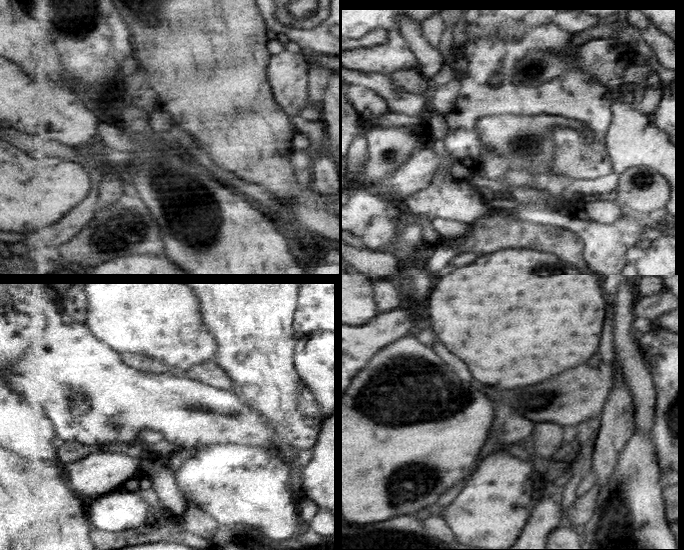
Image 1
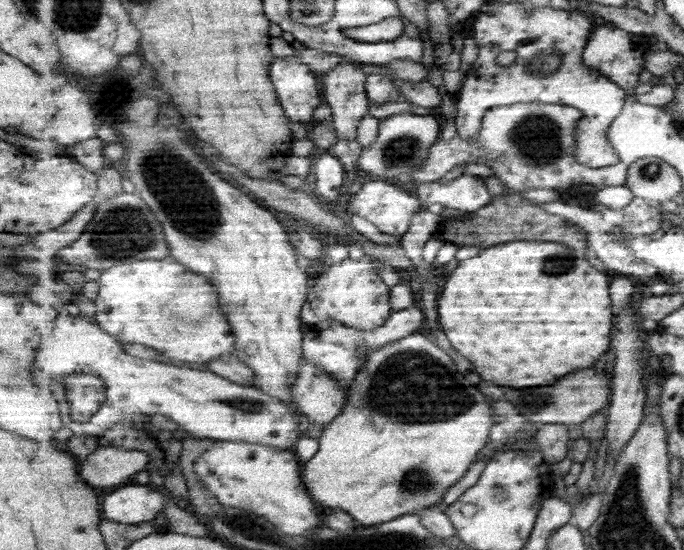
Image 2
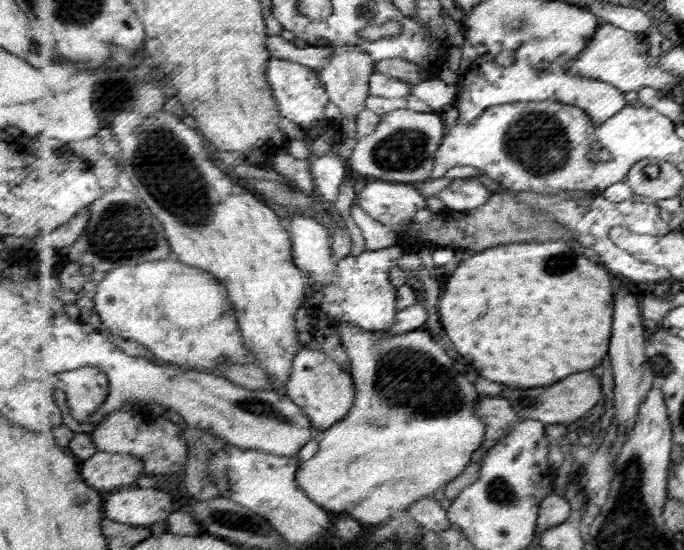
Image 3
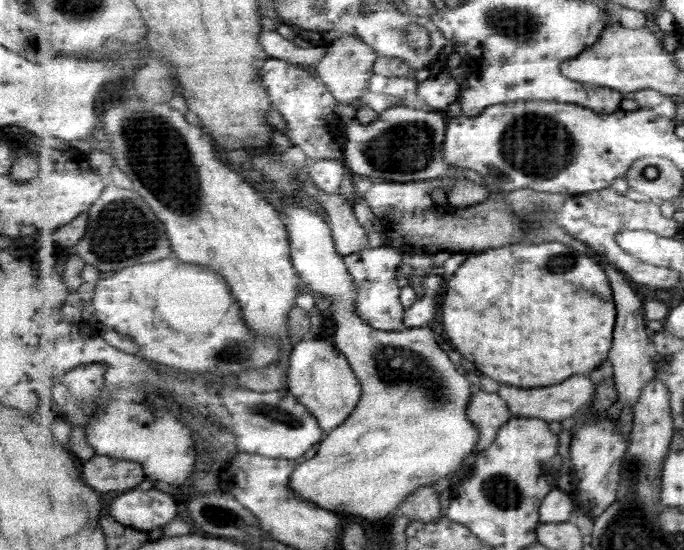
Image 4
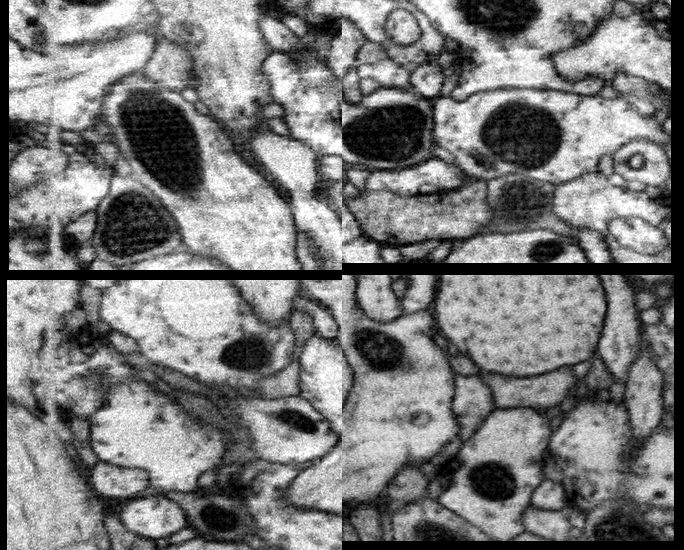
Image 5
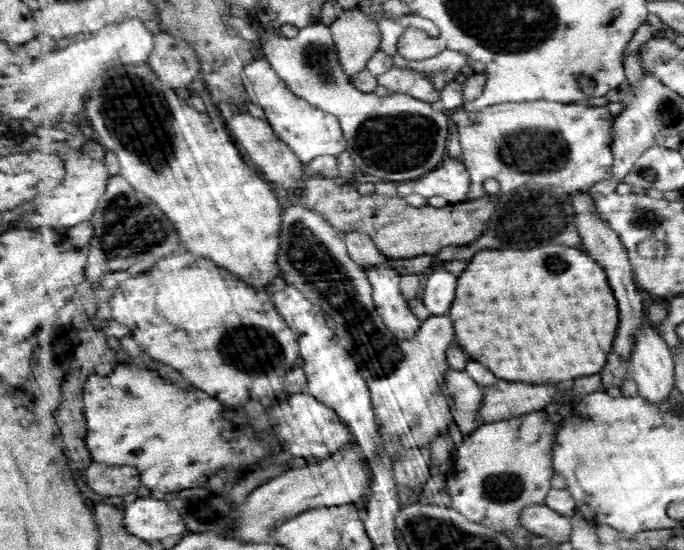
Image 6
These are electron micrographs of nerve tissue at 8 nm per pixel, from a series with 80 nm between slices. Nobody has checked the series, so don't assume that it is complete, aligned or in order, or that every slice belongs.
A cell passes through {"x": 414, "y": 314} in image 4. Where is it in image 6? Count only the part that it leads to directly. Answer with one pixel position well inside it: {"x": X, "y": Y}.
{"x": 440, "y": 293}

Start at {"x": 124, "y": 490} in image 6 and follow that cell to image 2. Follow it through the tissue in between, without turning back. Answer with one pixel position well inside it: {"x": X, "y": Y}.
{"x": 108, "y": 468}

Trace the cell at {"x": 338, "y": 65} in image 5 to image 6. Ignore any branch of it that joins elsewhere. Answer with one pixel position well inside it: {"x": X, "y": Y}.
{"x": 357, "y": 36}

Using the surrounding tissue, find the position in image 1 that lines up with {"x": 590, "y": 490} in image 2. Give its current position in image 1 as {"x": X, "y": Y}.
{"x": 584, "y": 489}

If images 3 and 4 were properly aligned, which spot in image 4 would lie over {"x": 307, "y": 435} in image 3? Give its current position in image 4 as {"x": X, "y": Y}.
{"x": 307, "y": 435}

